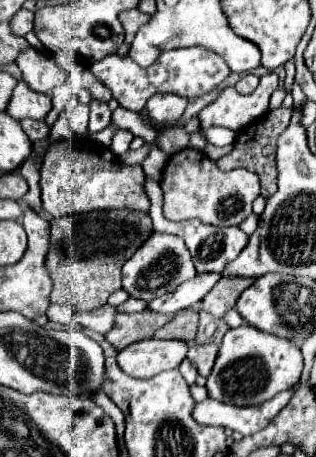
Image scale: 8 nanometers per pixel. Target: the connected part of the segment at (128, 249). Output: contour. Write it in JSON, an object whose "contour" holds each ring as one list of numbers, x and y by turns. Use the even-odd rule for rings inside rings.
{"contour":[[101,210,51,220,51,248,47,268,53,280,51,304,69,304,75,310,93,310,121,288,121,268,153,234,149,214,131,210]]}

